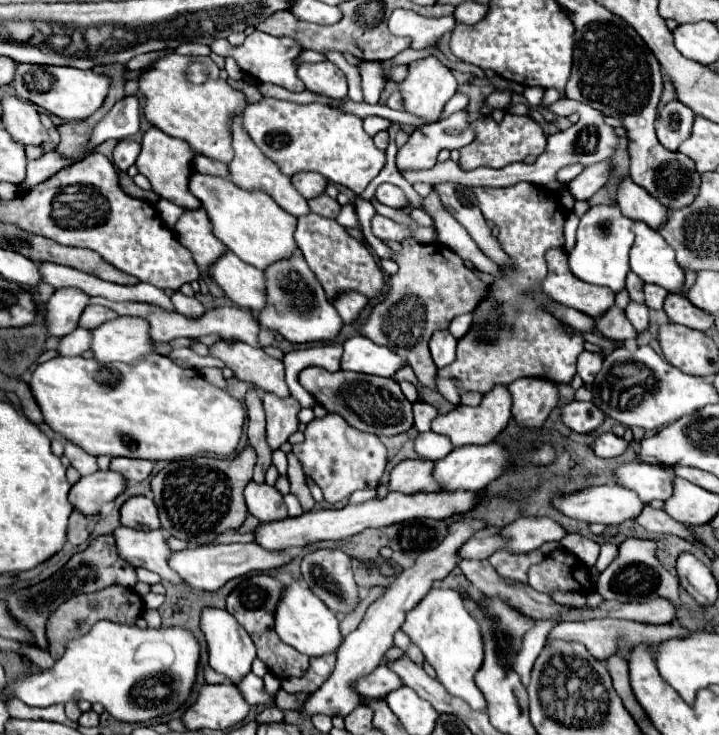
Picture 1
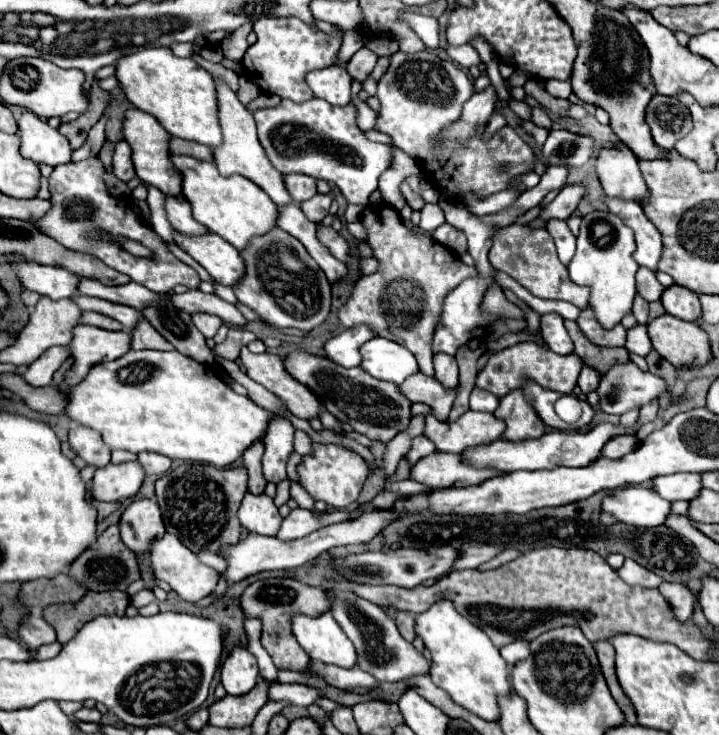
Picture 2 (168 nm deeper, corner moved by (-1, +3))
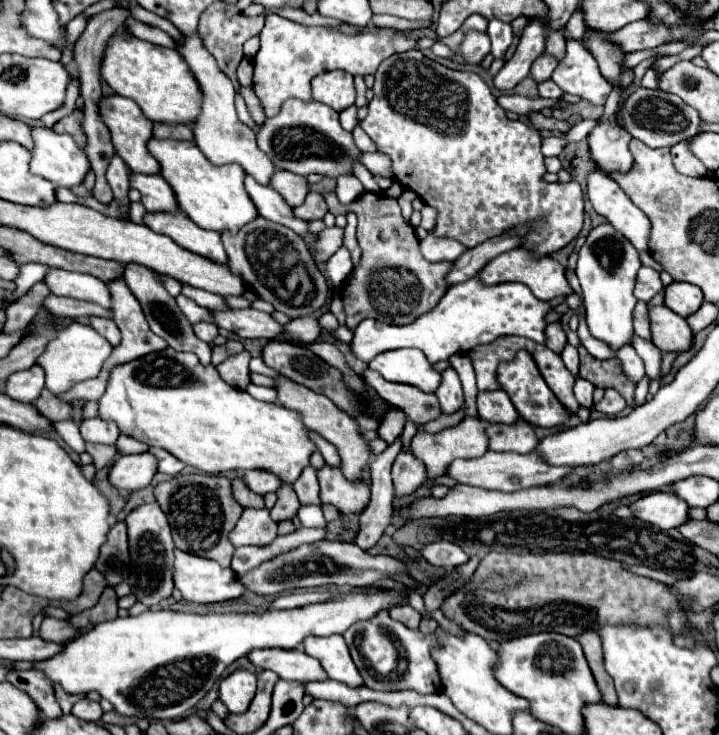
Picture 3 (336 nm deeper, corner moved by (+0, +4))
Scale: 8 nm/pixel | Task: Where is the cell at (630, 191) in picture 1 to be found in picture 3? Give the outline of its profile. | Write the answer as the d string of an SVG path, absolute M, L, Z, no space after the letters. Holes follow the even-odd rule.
M609 115L607 121L597 123L587 135L591 157L597 161L603 173L629 171L633 167L633 157L629 151L631 135L617 123L617 115Z

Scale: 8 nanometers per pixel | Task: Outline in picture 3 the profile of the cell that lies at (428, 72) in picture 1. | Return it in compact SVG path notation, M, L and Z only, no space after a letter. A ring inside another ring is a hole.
M407 51L407 53L401 53L401 55L391 55L389 59L385 59L381 63L381 67L377 69L377 81L373 85L373 91L375 91L375 97L369 103L369 113L359 125L373 139L373 143L377 145L377 151L385 153L391 159L391 173L395 177L395 181L401 183L405 189L411 189L425 205L431 205L431 207L437 209L437 223L435 223L435 229L433 229L435 237L449 237L449 239L463 243L467 249L471 249L471 247L487 241L491 237L497 237L497 235L503 235L503 233L515 229L517 225L527 225L529 231L521 239L521 247L531 251L535 257L547 257L547 255L563 249L565 245L569 245L579 235L579 231L583 227L583 213L585 213L581 185L577 181L547 183L543 179L547 169L545 169L543 153L541 153L541 133L535 127L529 127L521 121L507 119L503 107L499 107L499 103L497 103L497 97L493 95L489 85L479 75L475 75L471 71L447 69L447 67L439 65L437 61L427 59L421 51Z

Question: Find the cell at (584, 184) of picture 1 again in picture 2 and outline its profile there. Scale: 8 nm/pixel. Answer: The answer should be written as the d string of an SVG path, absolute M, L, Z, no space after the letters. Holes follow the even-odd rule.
M566 184L558 196L542 208L542 214L540 218L542 220L550 220L550 218L560 218L560 220L566 220L578 206L578 202L582 200L582 196L586 194L586 186L584 184Z

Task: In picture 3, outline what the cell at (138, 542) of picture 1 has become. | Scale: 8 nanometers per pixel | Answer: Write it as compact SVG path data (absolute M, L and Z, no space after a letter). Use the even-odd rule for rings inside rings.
M175 549L175 587L181 591L181 595L187 601L203 603L203 605L239 599L245 593L245 587L233 569L223 569L219 563L213 563L209 559L201 559L197 555L183 553L179 549Z

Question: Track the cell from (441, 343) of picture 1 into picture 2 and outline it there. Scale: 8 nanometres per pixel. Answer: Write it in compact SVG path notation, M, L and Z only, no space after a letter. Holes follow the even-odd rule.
M436 352L434 354L434 370L436 370L436 378L446 386L446 388L454 388L458 384L458 366L456 366L456 358L444 352Z

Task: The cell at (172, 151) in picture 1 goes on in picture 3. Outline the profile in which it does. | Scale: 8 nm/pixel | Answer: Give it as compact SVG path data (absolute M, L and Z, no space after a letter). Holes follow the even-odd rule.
M111 95L111 97L101 97L99 105L99 115L107 129L111 131L115 153L129 165L131 171L137 173L159 173L159 163L153 159L153 155L147 151L147 141L153 137L151 135L151 121L143 115L143 111L127 97L121 95Z

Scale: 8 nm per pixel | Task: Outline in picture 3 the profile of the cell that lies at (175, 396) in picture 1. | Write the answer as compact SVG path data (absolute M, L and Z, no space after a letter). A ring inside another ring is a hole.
M171 347L115 367L109 375L107 391L99 399L99 417L115 421L121 433L133 435L151 447L161 447L185 465L211 475L223 471L261 469L277 475L281 483L293 485L317 449L297 411L289 411L277 403L253 399L247 391L227 385L213 365L205 367L197 355L173 351Z

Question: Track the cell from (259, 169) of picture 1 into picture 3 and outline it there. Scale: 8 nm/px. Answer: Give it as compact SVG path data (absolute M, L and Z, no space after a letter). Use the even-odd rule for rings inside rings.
M195 31L191 35L183 35L181 41L175 41L175 51L185 59L185 63L189 65L193 77L197 79L197 83L201 87L201 97L203 97L201 111L191 127L193 135L195 135L195 145L207 155L207 159L213 165L241 163L245 173L253 175L261 185L269 185L269 179L275 173L275 167L273 167L271 159L257 147L255 133L237 119L235 103L233 103L235 87L229 81L229 77L221 73L213 55L205 49L199 33Z

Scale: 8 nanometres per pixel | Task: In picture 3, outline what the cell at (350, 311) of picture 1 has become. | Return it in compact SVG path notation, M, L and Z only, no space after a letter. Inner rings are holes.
M245 175L245 191L249 193L249 197L261 217L293 229L301 237L305 237L309 233L307 223L293 215L293 209L289 205L285 205L281 195L273 187L261 185L251 175Z

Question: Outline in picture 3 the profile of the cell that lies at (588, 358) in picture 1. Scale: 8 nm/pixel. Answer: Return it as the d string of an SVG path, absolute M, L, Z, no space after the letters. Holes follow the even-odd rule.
M577 379L575 381L575 399L579 401L581 407L587 407L587 409L593 409L593 385L585 379Z

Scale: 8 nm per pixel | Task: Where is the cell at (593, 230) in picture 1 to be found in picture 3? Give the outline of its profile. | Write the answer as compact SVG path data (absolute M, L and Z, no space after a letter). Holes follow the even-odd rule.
M603 223L595 227L585 245L579 251L577 277L581 283L581 297L587 307L587 327L593 337L607 343L613 351L619 351L623 345L633 343L633 309L635 309L635 275L641 267L637 249L619 233Z

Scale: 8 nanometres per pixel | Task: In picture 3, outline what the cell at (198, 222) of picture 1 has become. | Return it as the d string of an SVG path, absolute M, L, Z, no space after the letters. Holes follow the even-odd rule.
M129 171L129 183L141 193L141 203L147 211L177 211L177 201L173 199L173 189L161 175L145 175Z

